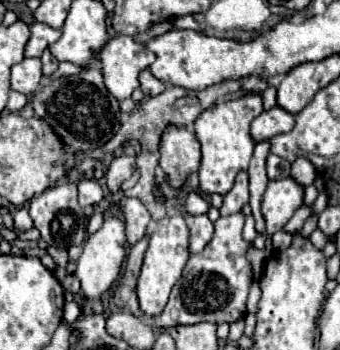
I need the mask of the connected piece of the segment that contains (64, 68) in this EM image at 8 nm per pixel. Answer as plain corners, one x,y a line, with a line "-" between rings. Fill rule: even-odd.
61,62
59,64
59,68
57,68
57,72
51,76
51,78
61,78
61,76
71,76
71,74
81,74
85,68
81,68
81,66
75,66
75,64
71,64
71,62

